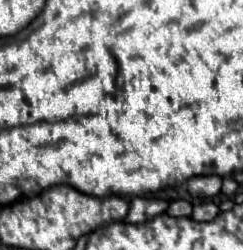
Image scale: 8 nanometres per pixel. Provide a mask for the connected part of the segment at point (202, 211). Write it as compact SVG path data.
M199 202L193 206L193 214L191 218L195 222L209 222L211 218L215 218L219 214L219 208L213 202Z

